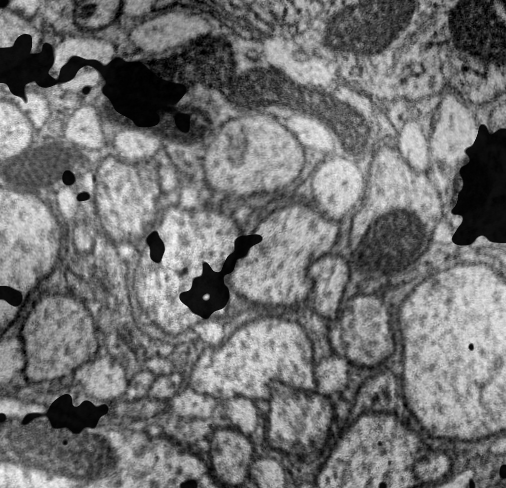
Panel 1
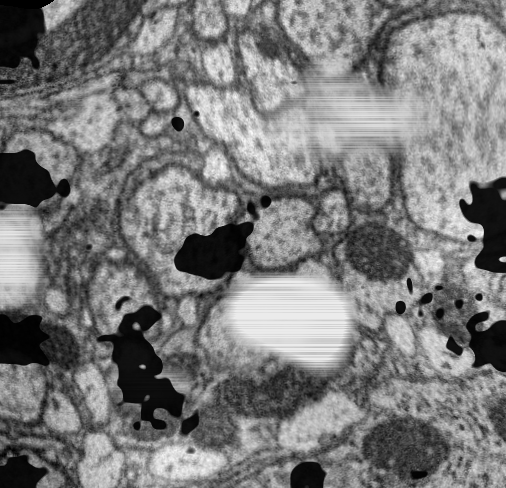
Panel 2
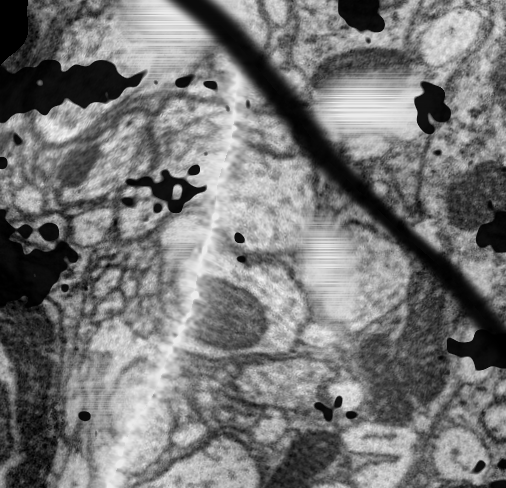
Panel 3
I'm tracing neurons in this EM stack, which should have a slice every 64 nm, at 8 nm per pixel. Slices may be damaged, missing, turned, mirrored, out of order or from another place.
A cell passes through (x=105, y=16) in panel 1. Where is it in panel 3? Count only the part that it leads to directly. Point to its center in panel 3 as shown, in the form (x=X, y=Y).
(x=502, y=419)

